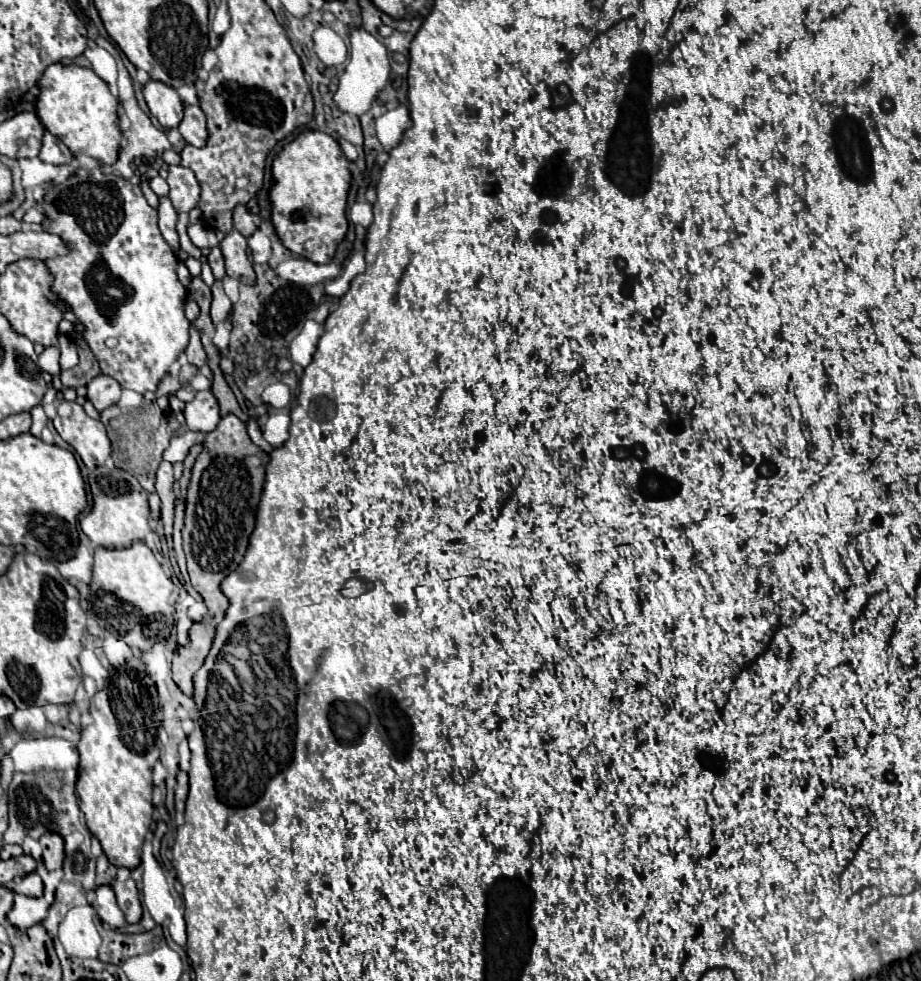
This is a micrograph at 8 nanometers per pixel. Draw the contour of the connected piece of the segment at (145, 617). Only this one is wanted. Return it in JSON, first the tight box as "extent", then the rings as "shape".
{"extent":[91,543,179,651],"shape":[[[133,543],[127,549],[95,549],[93,581],[91,581],[91,613],[103,619],[119,639],[129,647],[147,651],[159,635],[169,637],[175,615],[175,601],[179,589],[163,573],[159,561],[145,543]]]}

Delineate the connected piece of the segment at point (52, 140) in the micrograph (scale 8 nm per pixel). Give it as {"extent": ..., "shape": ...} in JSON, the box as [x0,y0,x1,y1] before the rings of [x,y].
{"extent":[39,133,73,165],"shape":[[[45,133],[39,157],[51,165],[67,165],[67,163],[71,163],[73,153],[61,141],[57,141],[57,137],[53,137],[51,133]]]}

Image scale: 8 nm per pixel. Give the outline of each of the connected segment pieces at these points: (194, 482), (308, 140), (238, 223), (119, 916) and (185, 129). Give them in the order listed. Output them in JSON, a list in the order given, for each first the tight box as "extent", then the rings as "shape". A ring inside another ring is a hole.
[{"extent":[183,413,269,625],"shape":[[[233,413],[221,417],[217,429],[203,439],[203,451],[199,453],[187,491],[185,505],[185,529],[183,549],[187,555],[187,571],[193,587],[201,593],[209,617],[205,623],[217,625],[229,607],[229,599],[221,593],[221,581],[237,569],[241,563],[249,535],[255,527],[255,513],[265,481],[265,467],[269,455],[259,449],[247,435],[245,423]],[[235,461],[235,463],[221,463]]]},{"extent":[269,131,351,263],"shape":[[[321,131],[301,133],[275,157],[273,181],[269,191],[273,203],[271,215],[283,245],[317,263],[333,261],[335,249],[349,229],[345,205],[351,187],[351,169],[339,143]]]},{"extent":[233,203,257,237],"shape":[[[241,203],[241,205],[235,207],[235,211],[233,211],[233,225],[235,225],[235,229],[241,231],[245,237],[249,237],[249,235],[257,229],[257,225],[255,225],[255,221],[253,221],[253,215],[249,213],[247,205]]]},{"extent":[93,885,127,929],"shape":[[[101,885],[101,887],[97,887],[95,893],[97,893],[97,899],[93,903],[93,909],[97,911],[99,919],[103,923],[107,923],[111,929],[123,927],[127,921],[125,921],[125,915],[121,913],[121,909],[119,909],[119,905],[115,901],[113,889],[109,885]]]},{"extent":[179,105,209,147],"shape":[[[187,105],[185,107],[185,117],[179,125],[179,133],[193,147],[207,145],[209,131],[207,131],[207,125],[205,125],[205,115],[197,105]]]}]

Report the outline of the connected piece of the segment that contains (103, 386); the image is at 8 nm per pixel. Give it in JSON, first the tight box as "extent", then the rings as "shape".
{"extent":[87,375,121,411],"shape":[[[97,375],[87,385],[87,399],[95,405],[97,411],[107,409],[109,405],[115,405],[121,395],[121,385],[109,377],[109,375]]]}

